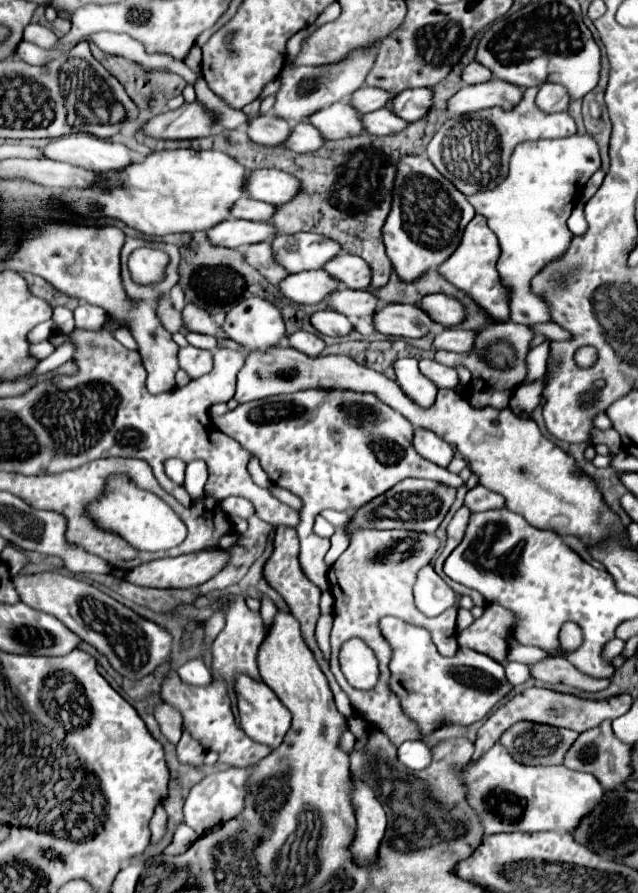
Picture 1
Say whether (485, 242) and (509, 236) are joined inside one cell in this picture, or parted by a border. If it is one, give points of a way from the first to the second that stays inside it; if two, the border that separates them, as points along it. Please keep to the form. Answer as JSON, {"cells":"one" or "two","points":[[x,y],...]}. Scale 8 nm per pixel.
{"cells":"two","points":[[478,214],[486,217],[489,227],[496,234],[500,243],[501,256],[497,263],[497,269],[505,285],[512,289],[510,318]]}

